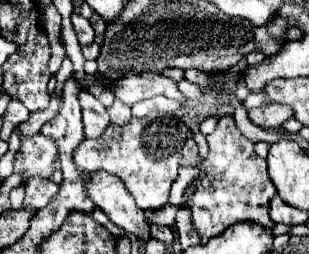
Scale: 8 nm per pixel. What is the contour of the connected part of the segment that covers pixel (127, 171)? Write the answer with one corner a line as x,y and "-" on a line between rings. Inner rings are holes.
133,118
125,126
109,124
109,128
95,140
85,138
75,148
75,164
83,174
91,174
97,168
117,174
133,194
139,208
159,210
167,204
169,188
177,180
181,148
187,138
187,128
177,126
175,118
157,118
151,122

